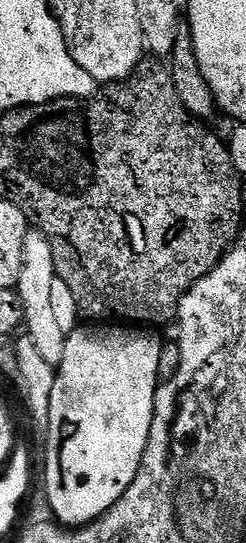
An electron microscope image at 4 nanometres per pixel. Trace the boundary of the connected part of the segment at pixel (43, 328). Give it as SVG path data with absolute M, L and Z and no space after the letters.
M28 229L25 236L25 260L21 264L21 280L17 287L19 303L23 309L23 326L26 337L33 340L37 352L48 362L49 365L58 367L65 356L65 344L67 334L61 332L56 322L55 310L52 304L53 280L57 277L53 264L53 248L45 235L38 230Z

